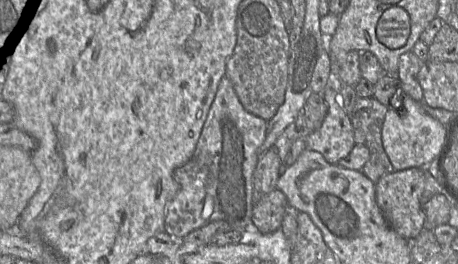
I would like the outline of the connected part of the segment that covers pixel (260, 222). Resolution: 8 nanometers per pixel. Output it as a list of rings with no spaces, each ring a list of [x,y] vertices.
[[[275,189],[254,203],[252,223],[262,234],[272,233],[281,228],[287,206],[287,197]]]

